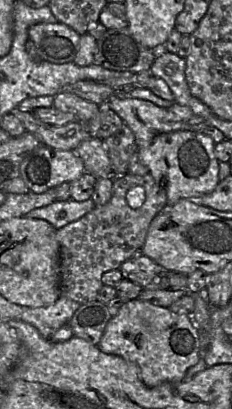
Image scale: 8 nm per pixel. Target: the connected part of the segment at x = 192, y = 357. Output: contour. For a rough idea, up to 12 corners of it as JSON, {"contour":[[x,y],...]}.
{"contour":[[122,303],[96,346],[148,387],[200,359],[191,314]]}

